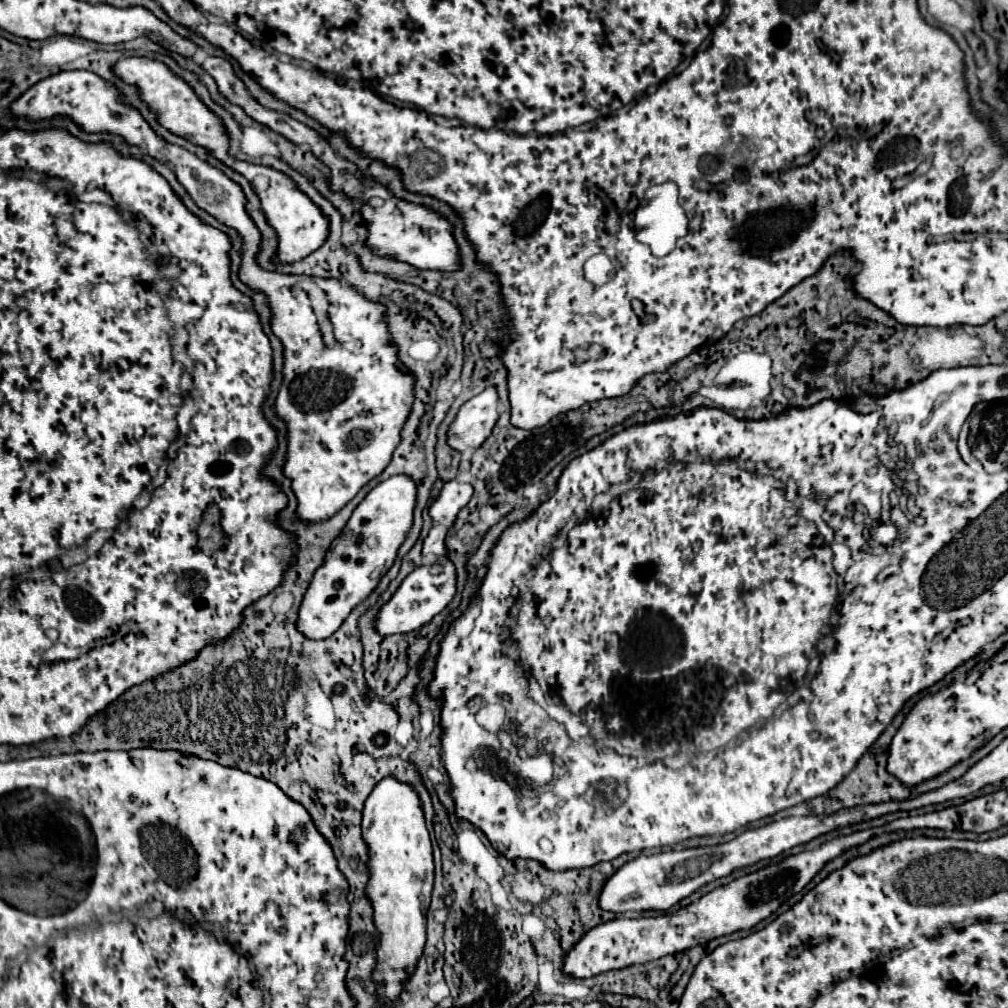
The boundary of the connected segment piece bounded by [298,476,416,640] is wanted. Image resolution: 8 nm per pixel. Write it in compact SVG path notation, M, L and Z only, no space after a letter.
M390 476L368 492L368 496L356 506L348 520L344 534L350 536L350 544L338 556L328 556L324 566L316 570L310 588L302 600L298 630L312 638L332 636L348 614L364 602L378 586L380 578L392 568L398 548L406 540L412 528L412 512L416 506L416 484L410 476Z

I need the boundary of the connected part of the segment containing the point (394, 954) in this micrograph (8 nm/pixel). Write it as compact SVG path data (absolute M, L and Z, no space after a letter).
M386 776L374 786L362 816L362 834L370 852L370 882L366 894L374 908L376 928L382 934L378 966L372 980L378 984L380 1000L394 1002L426 942L426 912L434 882L432 842L420 796L416 796L416 790L410 784L404 784L394 776Z

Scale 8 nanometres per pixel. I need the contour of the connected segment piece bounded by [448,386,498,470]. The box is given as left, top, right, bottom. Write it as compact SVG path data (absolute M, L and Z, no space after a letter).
M488 386L484 392L462 404L456 420L452 422L448 430L448 444L462 454L460 470L470 470L472 452L492 434L498 420L496 402L496 386Z

